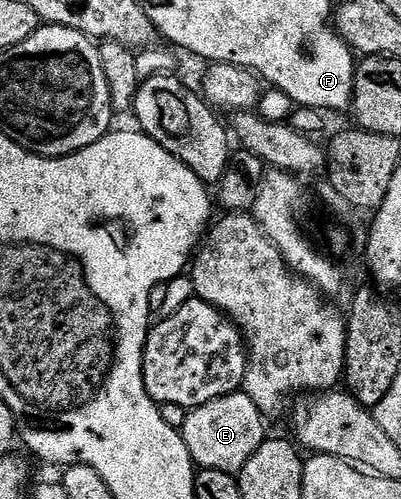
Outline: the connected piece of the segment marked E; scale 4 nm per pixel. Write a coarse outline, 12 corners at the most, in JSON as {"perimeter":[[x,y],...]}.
{"perimeter":[[234,393],[192,408],[179,430],[198,468],[237,475],[266,416]]}

